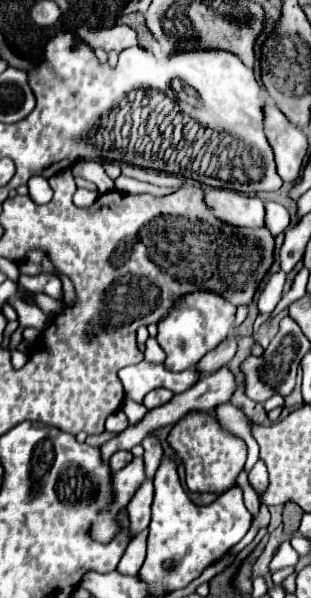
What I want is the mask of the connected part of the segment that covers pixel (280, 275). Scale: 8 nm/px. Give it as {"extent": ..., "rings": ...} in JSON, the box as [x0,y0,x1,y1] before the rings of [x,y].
{"extent":[258,272,286,314],"rings":[[[276,272],[270,276],[270,280],[266,282],[266,286],[260,292],[258,298],[258,310],[260,314],[272,314],[272,310],[276,308],[276,304],[282,298],[282,286],[284,286],[286,274],[284,272]]]}

